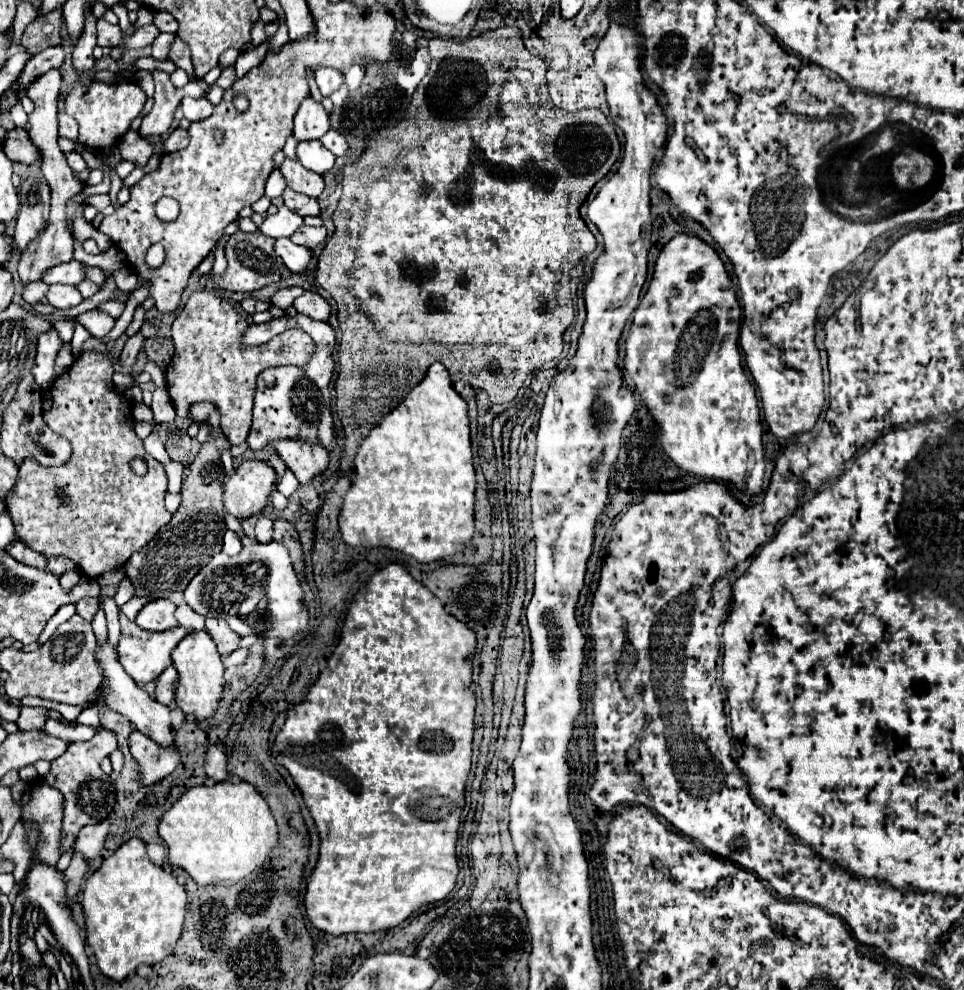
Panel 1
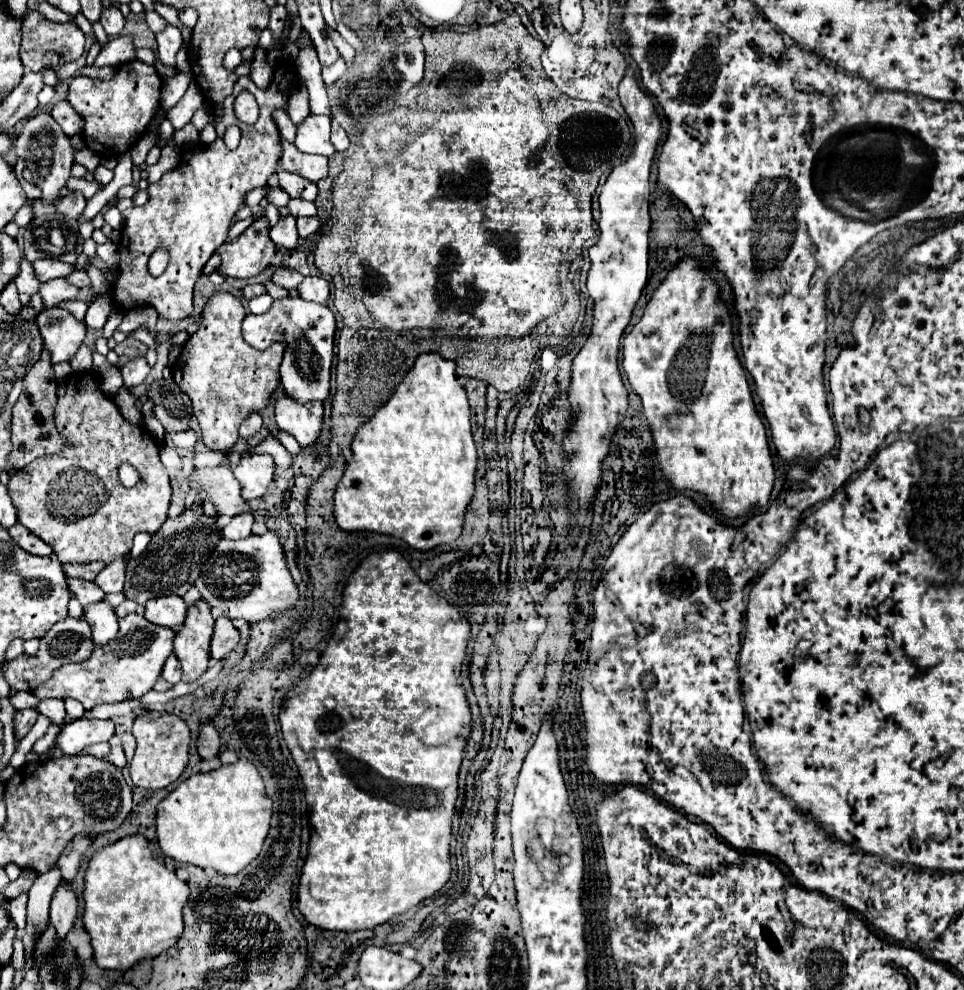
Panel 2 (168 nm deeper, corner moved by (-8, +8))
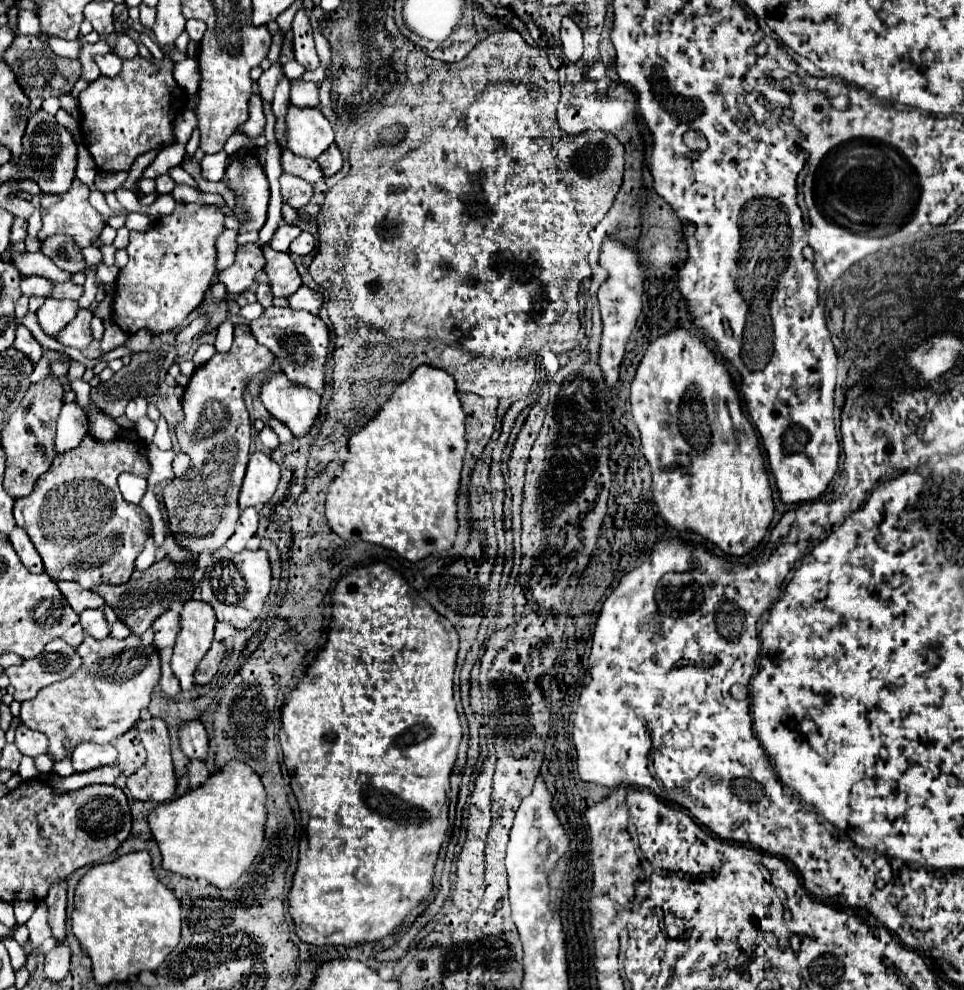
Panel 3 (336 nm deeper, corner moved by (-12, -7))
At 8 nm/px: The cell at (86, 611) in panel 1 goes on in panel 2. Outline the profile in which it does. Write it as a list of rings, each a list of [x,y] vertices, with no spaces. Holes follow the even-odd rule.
[[[68,578],[68,586],[70,586],[70,592],[80,600],[80,604],[84,608],[88,604],[96,604],[96,602],[104,600],[104,592],[94,582],[78,580],[78,578]]]

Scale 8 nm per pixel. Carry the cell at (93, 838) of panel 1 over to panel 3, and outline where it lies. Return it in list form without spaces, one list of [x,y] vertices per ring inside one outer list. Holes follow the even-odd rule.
[[[66,881],[52,885],[44,901],[48,905],[48,925],[52,929],[52,937],[56,943],[62,943],[66,937]]]

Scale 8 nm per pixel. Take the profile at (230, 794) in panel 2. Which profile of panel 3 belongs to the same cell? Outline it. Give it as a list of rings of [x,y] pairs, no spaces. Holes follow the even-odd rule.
[[[230,759],[220,771],[212,773],[206,783],[196,789],[190,789],[182,797],[176,797],[168,803],[160,803],[148,815],[150,831],[162,853],[162,867],[166,871],[178,873],[182,877],[202,877],[218,889],[226,889],[238,881],[238,877],[250,869],[262,841],[264,841],[264,823],[266,823],[266,791],[258,775],[240,759]]]

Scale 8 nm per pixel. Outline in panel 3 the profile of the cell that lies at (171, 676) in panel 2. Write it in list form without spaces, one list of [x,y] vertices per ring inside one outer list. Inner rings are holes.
[[[162,663],[162,673],[160,673],[160,689],[162,689],[162,693],[166,693],[168,697],[174,697],[174,695],[178,695],[178,693],[182,691],[182,689],[180,689],[178,679],[172,675],[170,663]]]

